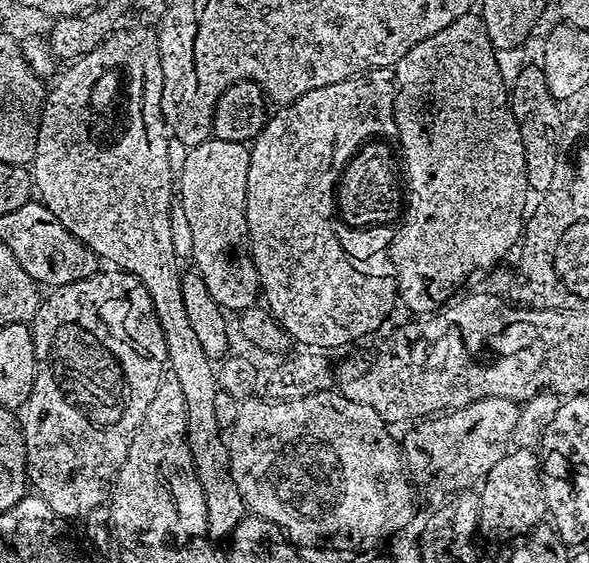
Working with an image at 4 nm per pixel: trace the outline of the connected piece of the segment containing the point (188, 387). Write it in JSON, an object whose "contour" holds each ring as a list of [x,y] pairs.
{"contour":[[[129,27],[126,31],[122,29],[114,30],[108,39],[104,39],[91,53],[83,57],[72,60],[69,67],[61,76],[56,76],[57,84],[50,89],[49,95],[44,96],[41,108],[41,124],[37,130],[37,144],[31,164],[31,174],[35,195],[40,202],[44,203],[55,217],[59,217],[62,225],[68,229],[83,245],[87,245],[97,255],[98,260],[105,259],[116,270],[126,271],[134,275],[138,281],[147,289],[151,301],[155,305],[155,313],[159,317],[159,325],[163,329],[163,337],[167,345],[167,367],[174,377],[179,381],[180,388],[183,389],[183,405],[187,413],[187,445],[191,449],[191,461],[195,473],[199,477],[199,485],[203,489],[203,501],[207,507],[207,525],[209,526],[209,538],[214,541],[220,539],[228,540],[233,531],[239,525],[239,521],[245,518],[247,508],[243,497],[239,497],[239,489],[235,489],[235,481],[231,477],[229,468],[229,444],[223,434],[223,427],[217,424],[217,395],[219,388],[217,385],[217,373],[214,360],[209,359],[203,353],[203,348],[199,345],[197,334],[191,329],[191,324],[187,319],[186,306],[183,305],[183,289],[181,288],[182,268],[177,268],[177,247],[173,244],[173,211],[175,215],[175,167],[169,164],[169,143],[171,135],[165,125],[165,118],[161,112],[161,98],[163,97],[163,65],[161,64],[161,50],[157,44],[157,31],[149,27]]]}

